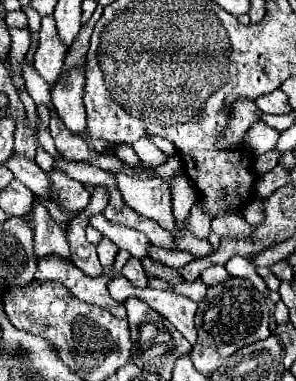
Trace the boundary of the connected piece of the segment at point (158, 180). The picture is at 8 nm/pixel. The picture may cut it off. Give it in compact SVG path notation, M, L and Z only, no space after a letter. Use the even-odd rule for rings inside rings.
M116 173L118 189L128 207L136 213L154 219L162 229L176 235L176 225L172 217L172 195L168 193L168 181L174 177L154 177L138 179L124 173Z

